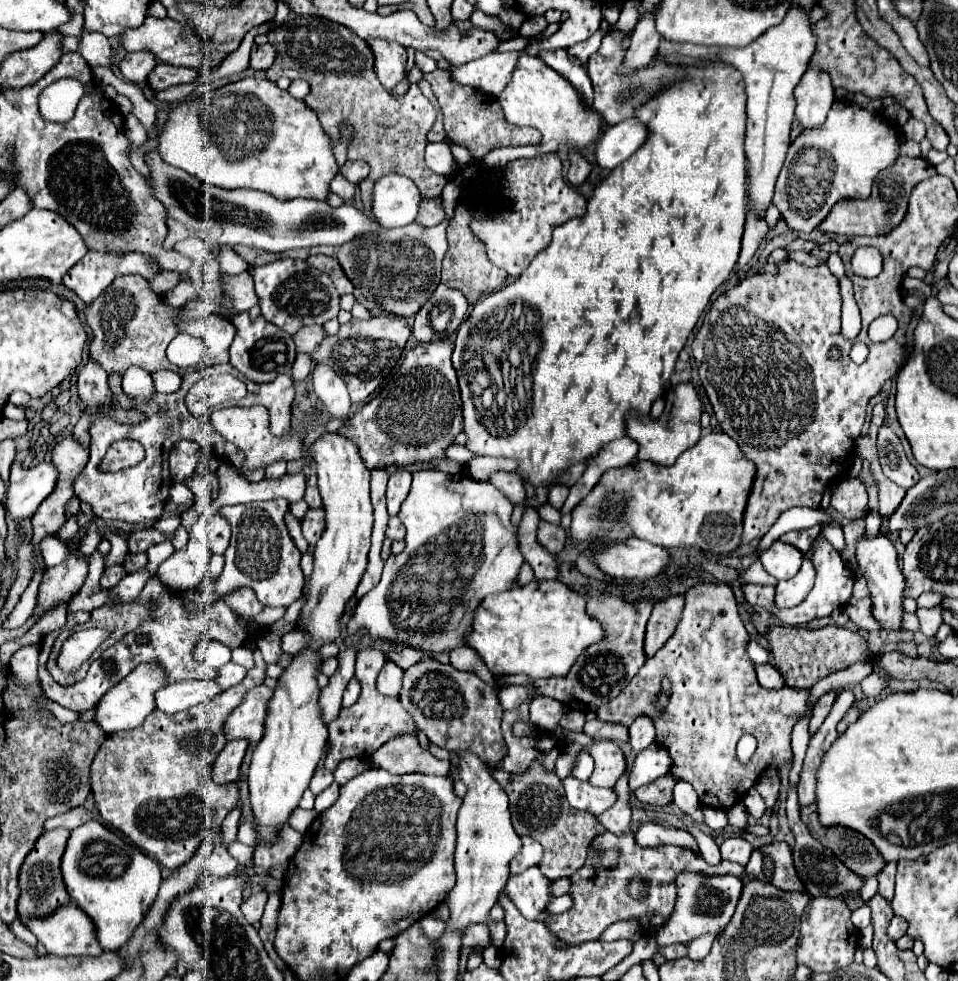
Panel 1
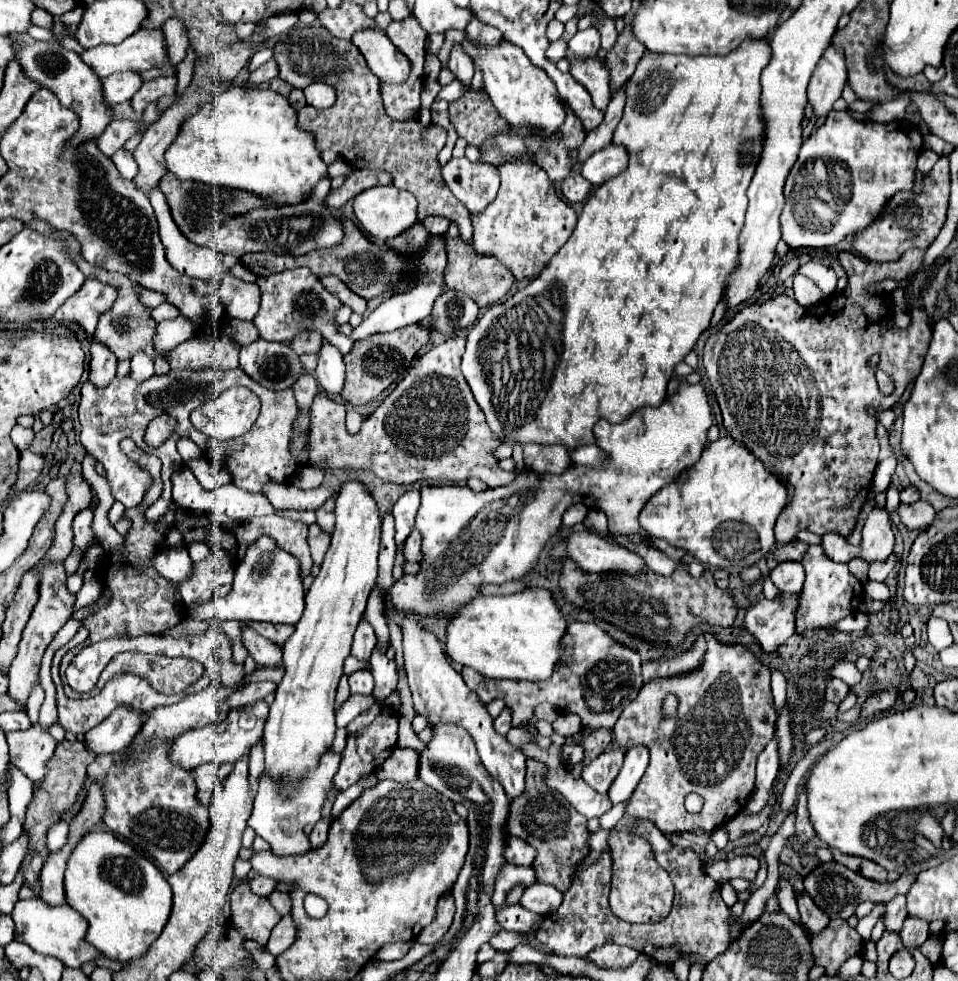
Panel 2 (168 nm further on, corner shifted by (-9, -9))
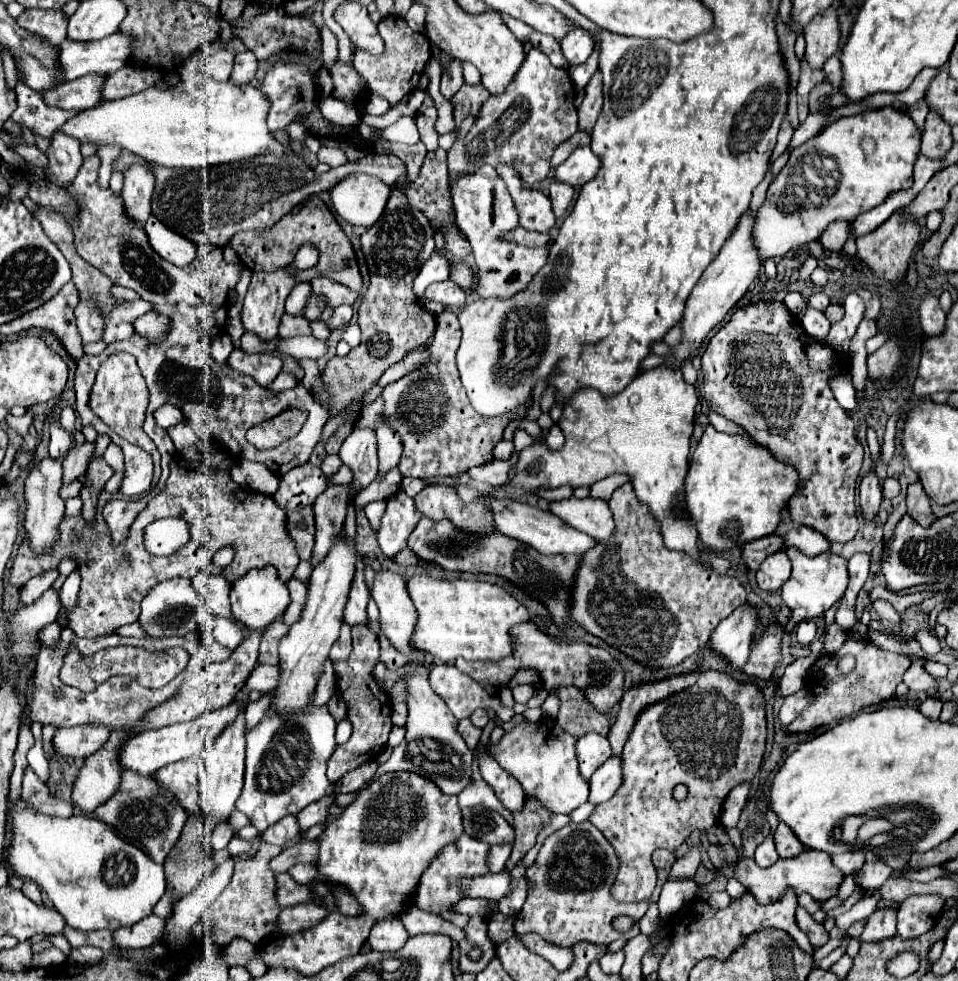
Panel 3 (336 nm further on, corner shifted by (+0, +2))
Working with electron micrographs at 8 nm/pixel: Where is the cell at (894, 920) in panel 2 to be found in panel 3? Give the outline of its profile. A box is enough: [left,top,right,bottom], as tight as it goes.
[860,909,896,941]

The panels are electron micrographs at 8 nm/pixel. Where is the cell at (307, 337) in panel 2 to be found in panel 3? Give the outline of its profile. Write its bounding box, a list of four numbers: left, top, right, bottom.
[278,315,312,337]

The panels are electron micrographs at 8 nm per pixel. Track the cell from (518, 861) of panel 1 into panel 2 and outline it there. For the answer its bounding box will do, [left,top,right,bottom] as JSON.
[505,836,537,866]

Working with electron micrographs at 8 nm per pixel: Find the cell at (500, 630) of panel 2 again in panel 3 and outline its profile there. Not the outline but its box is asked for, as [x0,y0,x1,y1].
[406,573,528,663]

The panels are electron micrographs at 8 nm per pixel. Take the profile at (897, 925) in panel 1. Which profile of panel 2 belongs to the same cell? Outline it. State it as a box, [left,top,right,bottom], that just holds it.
[901,918,929,948]

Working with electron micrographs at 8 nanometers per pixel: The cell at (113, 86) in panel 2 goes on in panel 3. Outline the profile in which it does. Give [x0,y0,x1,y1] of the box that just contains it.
[42,75,104,111]

